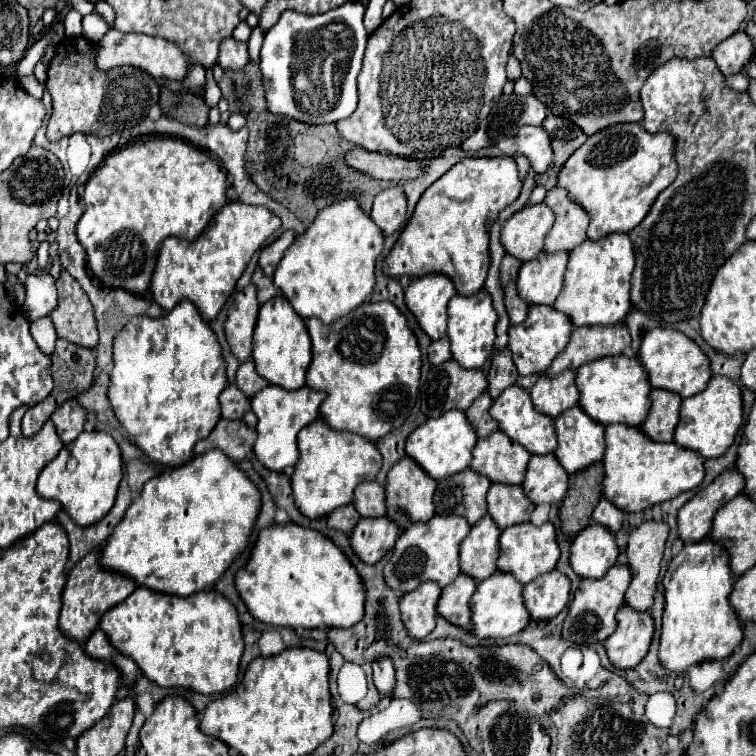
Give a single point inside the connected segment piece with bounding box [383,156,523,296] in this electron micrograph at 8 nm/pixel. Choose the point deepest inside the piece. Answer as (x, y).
(449, 231)

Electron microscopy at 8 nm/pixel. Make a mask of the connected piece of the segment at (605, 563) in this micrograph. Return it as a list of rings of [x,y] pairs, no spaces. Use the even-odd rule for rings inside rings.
[[[597,524],[583,528],[571,542],[569,564],[581,578],[603,578],[617,560],[615,536]]]

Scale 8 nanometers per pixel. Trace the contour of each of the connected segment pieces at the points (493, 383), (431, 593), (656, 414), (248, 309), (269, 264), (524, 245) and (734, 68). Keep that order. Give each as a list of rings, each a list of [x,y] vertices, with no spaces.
[[[505,348],[501,352],[497,352],[493,356],[493,364],[491,364],[491,370],[487,374],[487,382],[489,382],[489,388],[487,392],[491,394],[491,398],[495,400],[505,388],[513,386],[515,380],[517,380],[517,368],[511,360],[511,352]]]
[[[423,582],[401,598],[401,620],[413,640],[423,640],[435,628],[435,604],[439,600],[439,592],[441,588],[435,582]]]
[[[653,390],[651,392],[651,408],[641,424],[641,432],[651,440],[673,440],[675,426],[679,422],[681,398],[669,390]]]
[[[249,284],[247,288],[235,294],[235,300],[227,312],[227,322],[225,322],[225,336],[231,346],[231,354],[239,362],[245,362],[251,358],[253,328],[255,328],[257,312],[259,312],[257,288]]]
[[[289,230],[289,232],[283,232],[271,246],[267,246],[267,248],[261,250],[259,266],[261,266],[261,270],[263,270],[265,276],[269,276],[269,278],[273,276],[273,272],[277,268],[277,262],[283,258],[285,250],[293,244],[293,240],[295,240],[295,234]]]
[[[545,202],[515,212],[501,228],[501,244],[505,252],[519,262],[533,260],[543,250],[543,240],[553,222],[553,210],[549,210]]]
[[[739,30],[733,36],[725,38],[719,44],[719,48],[711,52],[711,58],[715,60],[717,68],[725,76],[741,72],[743,66],[751,60],[751,56],[753,56],[753,42],[743,30]]]

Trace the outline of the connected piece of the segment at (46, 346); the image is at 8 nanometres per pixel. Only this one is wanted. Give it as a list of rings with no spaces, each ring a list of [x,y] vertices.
[[[39,318],[39,320],[31,322],[31,334],[33,334],[39,350],[43,354],[51,356],[55,350],[55,340],[57,340],[57,332],[53,328],[51,318]]]

